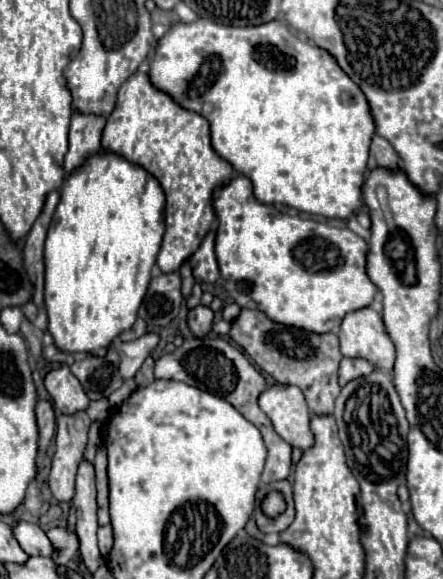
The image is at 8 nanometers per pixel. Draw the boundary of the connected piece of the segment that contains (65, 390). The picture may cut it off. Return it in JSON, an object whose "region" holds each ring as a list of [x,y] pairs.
{"region":[[[61,365],[45,375],[45,389],[49,391],[55,407],[61,407],[63,413],[83,411],[89,405],[89,399],[75,375],[71,375],[69,365]]]}

